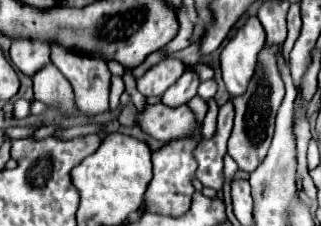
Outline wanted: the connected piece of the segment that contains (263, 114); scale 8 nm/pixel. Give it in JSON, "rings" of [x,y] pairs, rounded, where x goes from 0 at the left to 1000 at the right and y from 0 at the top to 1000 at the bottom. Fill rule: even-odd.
{"rings":[[[822,195],[822,212],[804,239],[798,310],[779,345],[773,398],[760,416],[723,434],[729,566],[723,566],[723,593],[710,619],[710,681],[735,708],[748,752],[760,752],[773,770],[791,761],[816,726],[816,708],[829,699],[829,673],[835,673],[835,646],[847,619],[847,584],[854,584],[854,522],[860,522],[860,496],[866,496],[872,451],[885,434],[885,363],[866,319],[860,230],[866,230],[866,204]]]}

